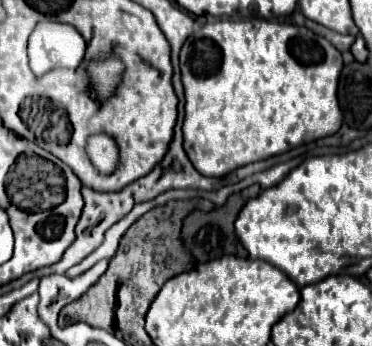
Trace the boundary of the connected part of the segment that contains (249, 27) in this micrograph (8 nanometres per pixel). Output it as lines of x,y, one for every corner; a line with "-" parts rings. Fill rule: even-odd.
218,20
202,26
180,52
182,84
186,92
184,148
190,162
204,176
226,176
256,160
284,154
296,146
332,136
344,122
338,104
338,82
344,62
340,50
306,26
252,20

